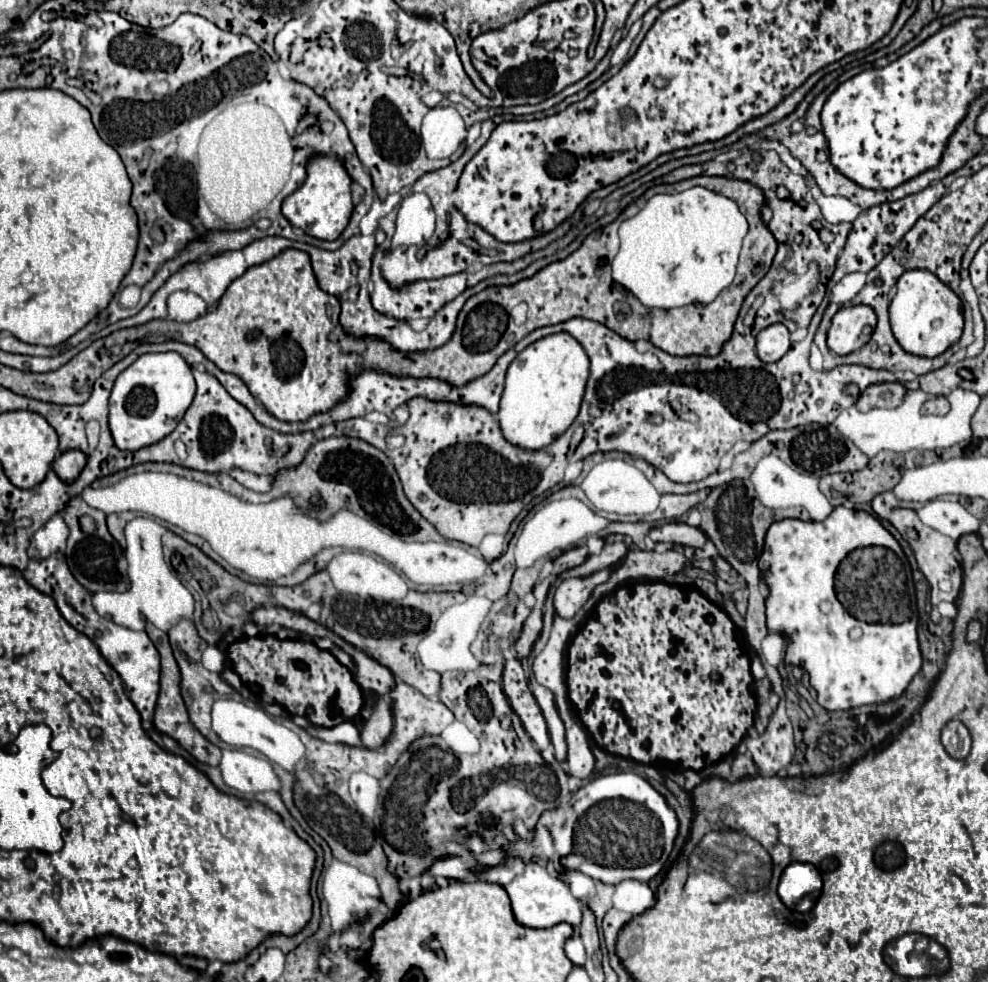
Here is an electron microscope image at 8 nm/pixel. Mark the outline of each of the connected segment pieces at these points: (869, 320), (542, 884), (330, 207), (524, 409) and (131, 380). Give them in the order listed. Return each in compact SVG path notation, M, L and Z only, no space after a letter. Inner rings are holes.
M851 305L835 313L827 335L827 345L837 355L861 349L877 325L877 315L869 305Z
M529 863L521 875L517 875L511 883L505 885L505 891L509 893L515 919L525 927L543 929L563 921L575 927L581 923L581 903L571 895L569 887L561 879L551 877L547 869L539 863Z
M315 153L307 163L305 183L283 201L283 215L293 227L299 227L303 231L313 229L313 237L317 239L335 241L345 231L345 225L349 223L355 207L351 199L351 183L353 179L349 177L345 165L337 161L337 157Z
M553 333L531 343L507 369L505 391L499 405L499 425L505 439L533 451L553 443L575 421L587 379L589 357L583 345L575 337L569 337L569 333Z
M147 353L129 365L117 379L109 397L109 429L115 445L135 451L169 435L195 397L195 379L187 361L175 353Z

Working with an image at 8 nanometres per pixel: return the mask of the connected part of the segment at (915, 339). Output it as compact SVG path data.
M909 269L897 281L897 295L889 305L891 329L897 343L911 355L937 357L961 339L963 307L955 291L925 269Z

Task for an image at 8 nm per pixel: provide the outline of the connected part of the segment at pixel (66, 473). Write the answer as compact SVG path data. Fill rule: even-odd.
M71 449L71 451L61 453L61 455L55 459L53 469L55 469L55 473L59 475L61 481L71 483L71 481L83 471L85 463L87 463L85 453L81 453L79 449Z

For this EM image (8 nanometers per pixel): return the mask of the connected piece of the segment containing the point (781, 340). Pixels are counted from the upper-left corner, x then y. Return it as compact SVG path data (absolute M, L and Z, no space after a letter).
M775 323L757 335L757 355L763 363L779 361L791 347L789 331L785 325Z

